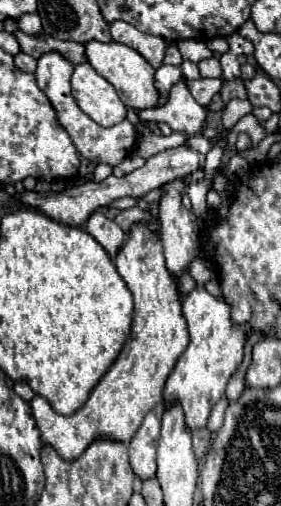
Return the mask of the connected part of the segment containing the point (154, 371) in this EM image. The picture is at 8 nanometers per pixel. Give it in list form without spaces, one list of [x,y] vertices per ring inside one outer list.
[[[135,223],[131,227],[129,241],[125,241],[125,245],[115,257],[115,267],[127,283],[135,303],[131,335],[127,337],[119,357],[101,377],[101,381],[93,387],[83,407],[77,409],[71,417],[57,415],[39,395],[35,395],[31,401],[33,417],[39,423],[43,443],[51,445],[65,461],[79,459],[85,449],[99,439],[129,443],[129,439],[133,439],[137,427],[141,425],[145,413],[153,411],[161,403],[165,379],[189,343],[189,333],[181,315],[177,283],[165,269],[159,235]]]

